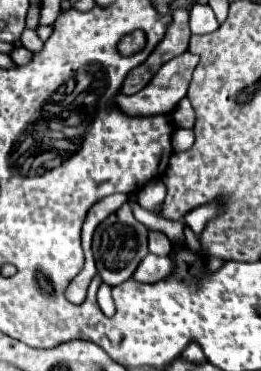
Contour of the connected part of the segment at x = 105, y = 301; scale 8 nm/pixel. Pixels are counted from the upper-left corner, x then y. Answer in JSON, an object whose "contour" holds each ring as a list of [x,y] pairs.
{"contour":[[[105,282],[99,286],[97,302],[99,302],[99,308],[103,310],[105,316],[113,316],[115,314],[115,304],[113,304],[113,298],[111,298],[111,286],[105,286]]]}

